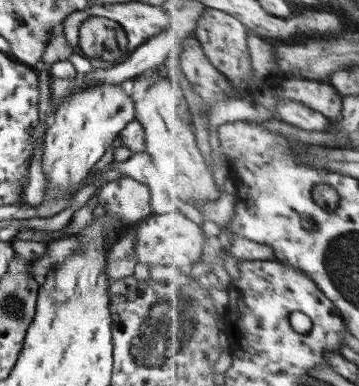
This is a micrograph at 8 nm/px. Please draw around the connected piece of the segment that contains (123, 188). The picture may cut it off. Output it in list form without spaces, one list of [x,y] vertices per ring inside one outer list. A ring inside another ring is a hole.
[[[122,175],[118,179],[97,190],[99,205],[116,213],[124,224],[134,226],[150,217],[151,188],[129,176]]]

